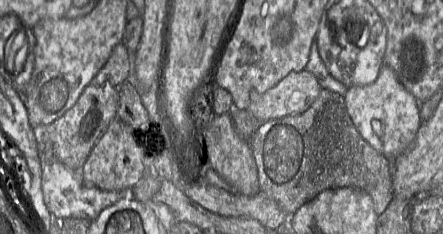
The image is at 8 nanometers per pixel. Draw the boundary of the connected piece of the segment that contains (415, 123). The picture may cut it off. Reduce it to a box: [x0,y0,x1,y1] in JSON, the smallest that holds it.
[344,63,422,161]

